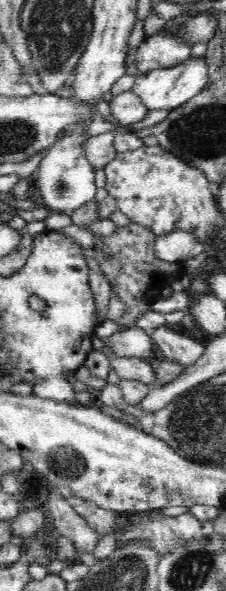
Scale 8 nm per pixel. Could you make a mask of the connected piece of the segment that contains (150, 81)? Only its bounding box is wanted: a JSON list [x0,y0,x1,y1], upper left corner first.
[131,56,209,110]

